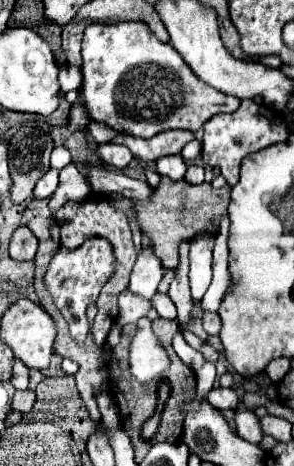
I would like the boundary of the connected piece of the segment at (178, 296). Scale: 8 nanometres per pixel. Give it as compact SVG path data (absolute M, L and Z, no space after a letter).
M185 241L179 247L181 263L175 269L177 271L177 277L173 279L173 283L169 287L169 293L167 293L171 297L171 301L175 303L175 307L177 307L177 321L179 321L181 333L183 331L189 331L191 321L193 321L193 299L191 299L191 293L189 293L189 279L187 279L187 271L189 271L187 253L189 253L189 243Z

